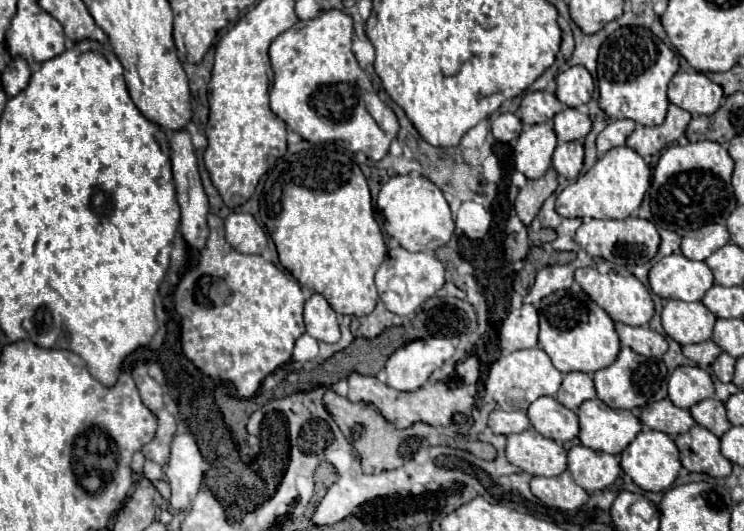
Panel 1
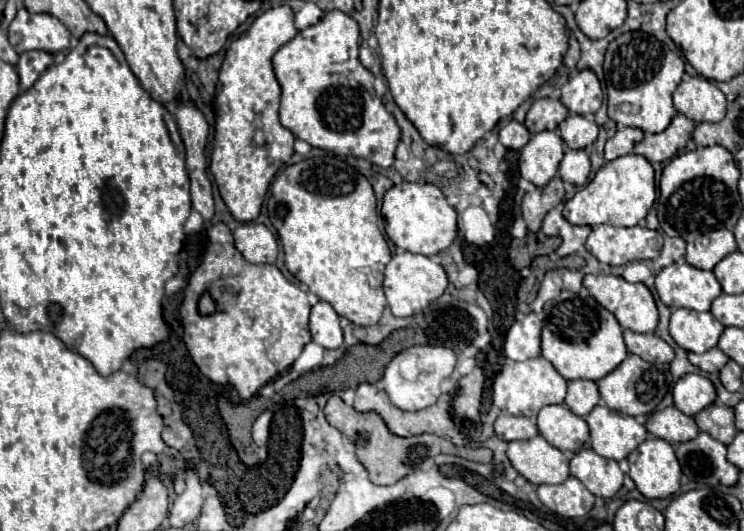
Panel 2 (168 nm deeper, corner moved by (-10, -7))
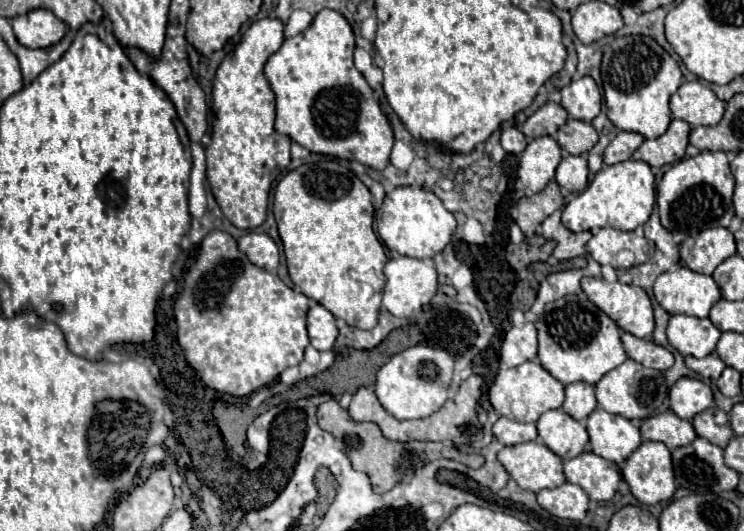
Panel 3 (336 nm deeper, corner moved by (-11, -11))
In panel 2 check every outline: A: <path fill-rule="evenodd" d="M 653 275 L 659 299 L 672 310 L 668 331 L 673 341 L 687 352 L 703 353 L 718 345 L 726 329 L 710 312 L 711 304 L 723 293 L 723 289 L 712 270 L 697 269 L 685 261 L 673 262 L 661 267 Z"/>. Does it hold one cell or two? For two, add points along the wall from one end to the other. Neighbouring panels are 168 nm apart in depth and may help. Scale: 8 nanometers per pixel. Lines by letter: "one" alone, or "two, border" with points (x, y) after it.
A: two, border (672, 310), (677, 307), (684, 307), (709, 312)

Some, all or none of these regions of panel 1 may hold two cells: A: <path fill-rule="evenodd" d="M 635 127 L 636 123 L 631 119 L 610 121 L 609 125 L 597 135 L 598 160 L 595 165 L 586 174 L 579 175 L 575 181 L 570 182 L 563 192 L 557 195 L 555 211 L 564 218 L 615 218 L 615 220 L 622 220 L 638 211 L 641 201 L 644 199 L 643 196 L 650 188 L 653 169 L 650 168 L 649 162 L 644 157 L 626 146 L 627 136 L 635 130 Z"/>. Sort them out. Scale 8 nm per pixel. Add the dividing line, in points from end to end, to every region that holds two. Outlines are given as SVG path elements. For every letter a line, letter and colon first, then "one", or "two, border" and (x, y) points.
A: two, border (625, 146), (611, 147), (598, 157)

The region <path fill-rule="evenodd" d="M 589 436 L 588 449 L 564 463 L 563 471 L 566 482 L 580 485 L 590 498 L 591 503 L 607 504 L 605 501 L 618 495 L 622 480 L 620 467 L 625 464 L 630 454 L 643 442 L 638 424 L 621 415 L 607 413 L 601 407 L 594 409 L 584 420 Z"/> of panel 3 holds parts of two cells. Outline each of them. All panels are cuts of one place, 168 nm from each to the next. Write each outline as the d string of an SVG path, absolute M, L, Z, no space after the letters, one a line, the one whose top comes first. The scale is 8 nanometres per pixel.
M600 406L584 422L589 436L588 449L620 466L643 442L638 424L621 415L607 413Z
M587 449L564 463L566 482L580 485L591 503L607 504L605 501L618 495L622 480L620 465L607 461Z

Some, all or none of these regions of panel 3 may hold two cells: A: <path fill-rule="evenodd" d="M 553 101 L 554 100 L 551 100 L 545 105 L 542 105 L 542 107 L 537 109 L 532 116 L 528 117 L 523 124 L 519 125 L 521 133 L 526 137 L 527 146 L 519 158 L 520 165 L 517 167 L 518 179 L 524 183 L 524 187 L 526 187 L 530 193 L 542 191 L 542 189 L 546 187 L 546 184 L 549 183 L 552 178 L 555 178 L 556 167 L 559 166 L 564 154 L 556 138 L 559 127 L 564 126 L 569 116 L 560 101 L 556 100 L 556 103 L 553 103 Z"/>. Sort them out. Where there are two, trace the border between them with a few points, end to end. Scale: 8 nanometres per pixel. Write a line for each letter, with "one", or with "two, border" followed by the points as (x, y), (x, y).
A: two, border (555, 139), (552, 136), (543, 135), (527, 142)

